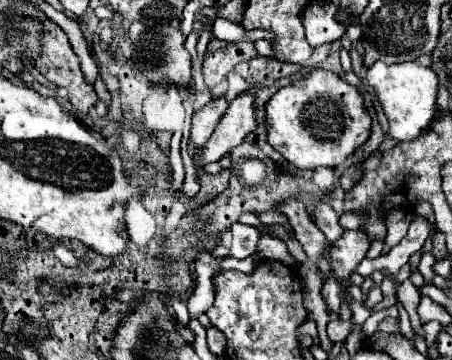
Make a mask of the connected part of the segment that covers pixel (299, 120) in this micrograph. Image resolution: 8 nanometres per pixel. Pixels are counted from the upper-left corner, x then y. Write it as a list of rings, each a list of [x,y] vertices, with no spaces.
[[[313,70],[291,86],[281,88],[265,106],[265,122],[269,144],[301,170],[315,170],[319,166],[335,168],[337,164],[345,162],[347,156],[353,154],[361,144],[365,144],[371,134],[371,116],[363,104],[363,96],[357,88],[343,82],[343,78],[329,70]]]

